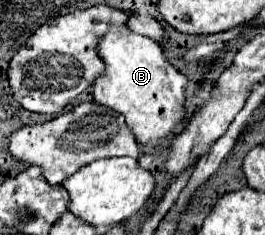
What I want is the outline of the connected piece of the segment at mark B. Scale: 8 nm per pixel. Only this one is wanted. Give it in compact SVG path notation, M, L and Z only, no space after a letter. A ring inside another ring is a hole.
M129 28L109 30L109 34L105 34L105 38L97 44L97 52L105 62L105 70L101 78L93 82L93 98L99 104L123 114L135 138L143 140L149 154L155 154L161 148L159 140L171 134L175 126L185 120L183 102L187 78L167 62L155 40L149 40Z

